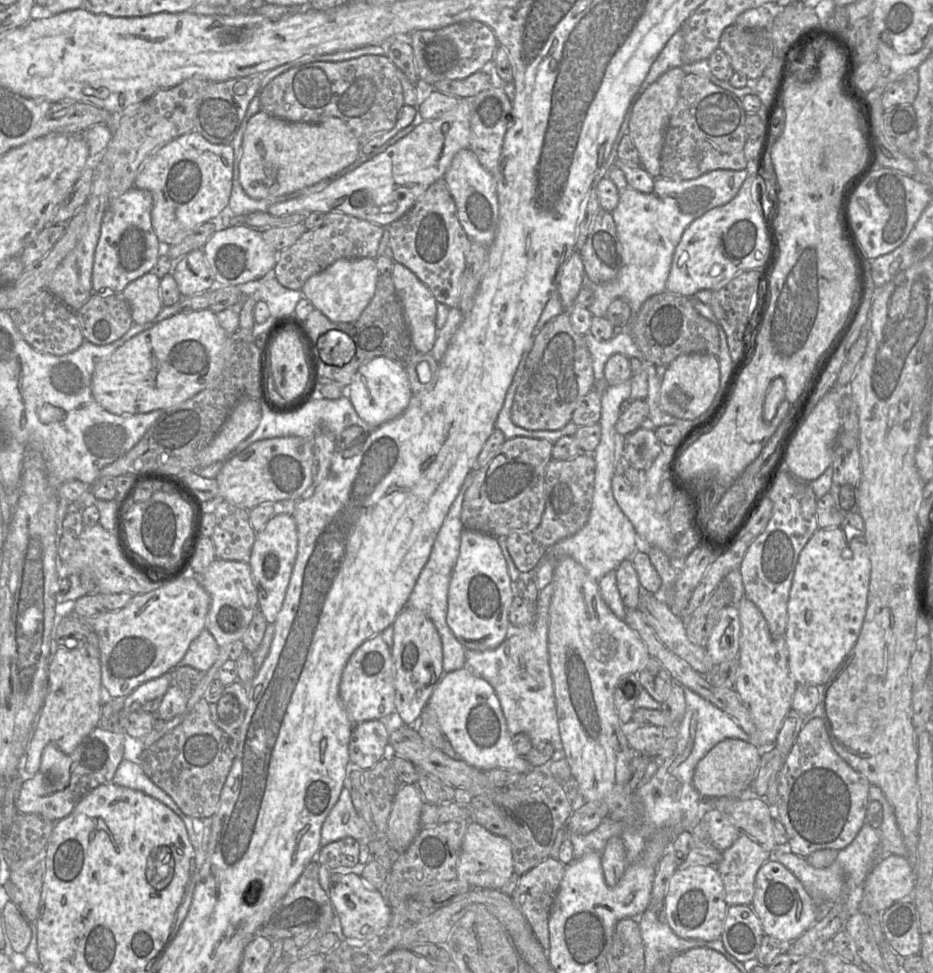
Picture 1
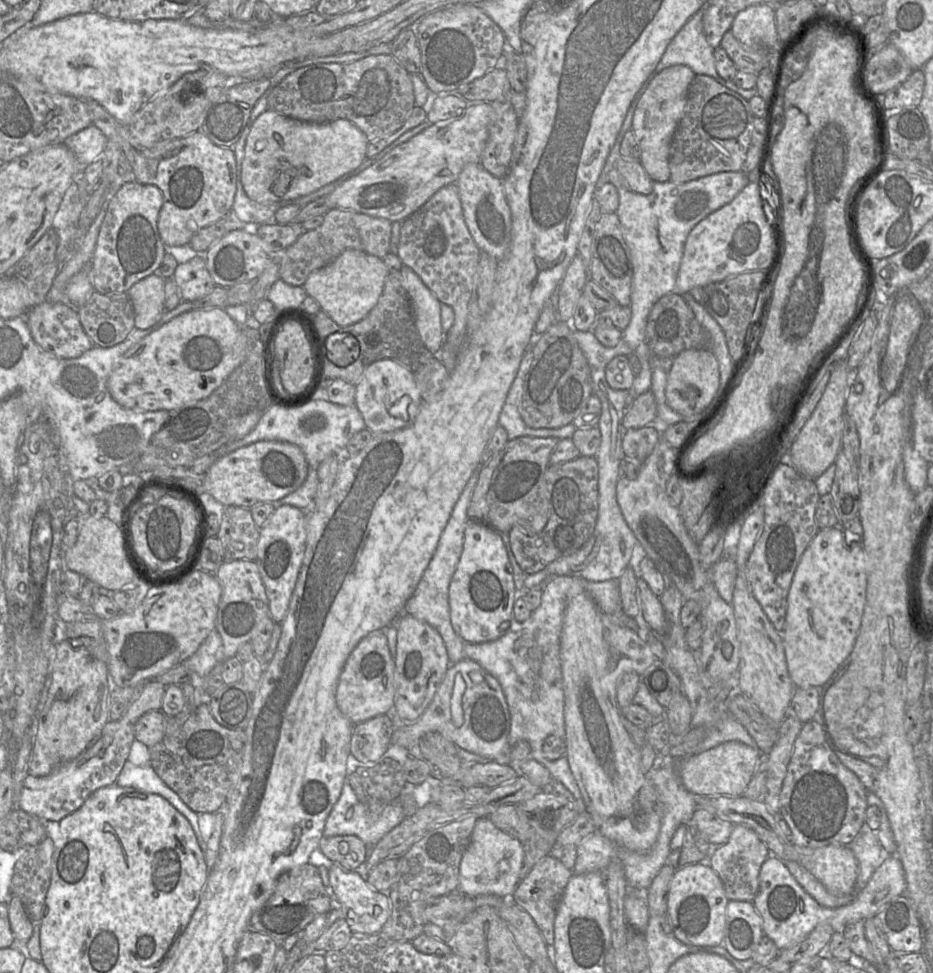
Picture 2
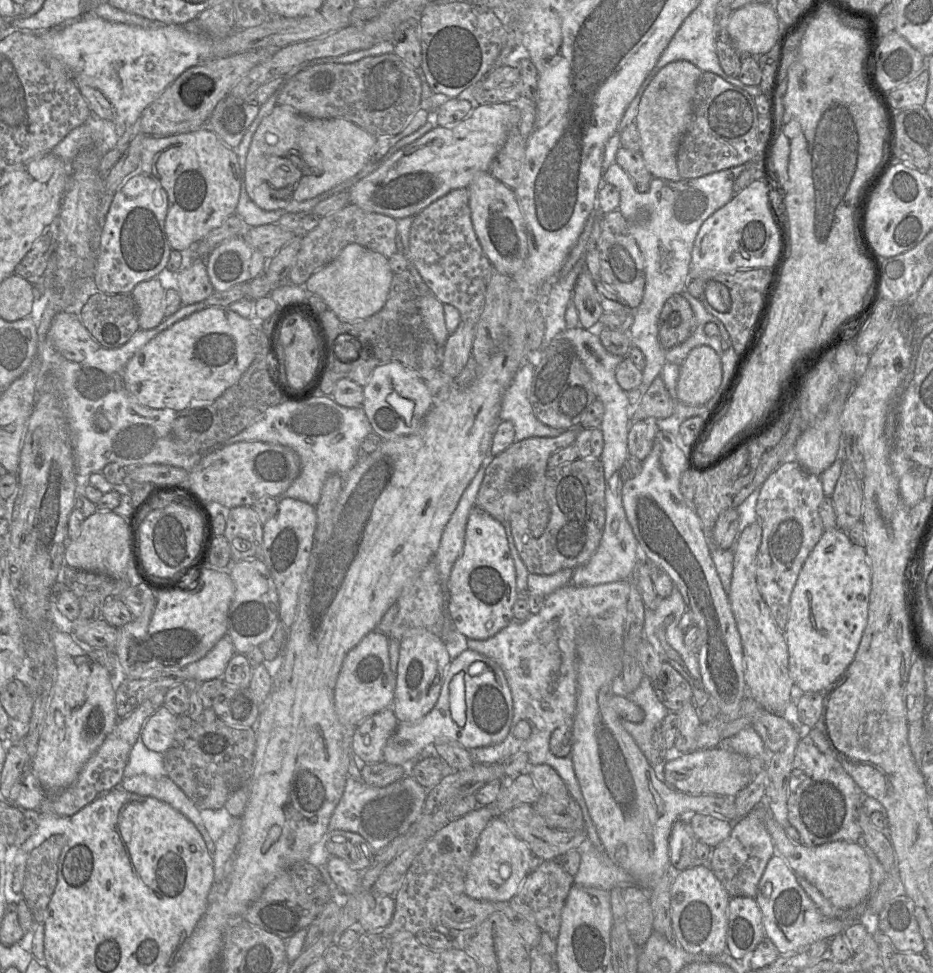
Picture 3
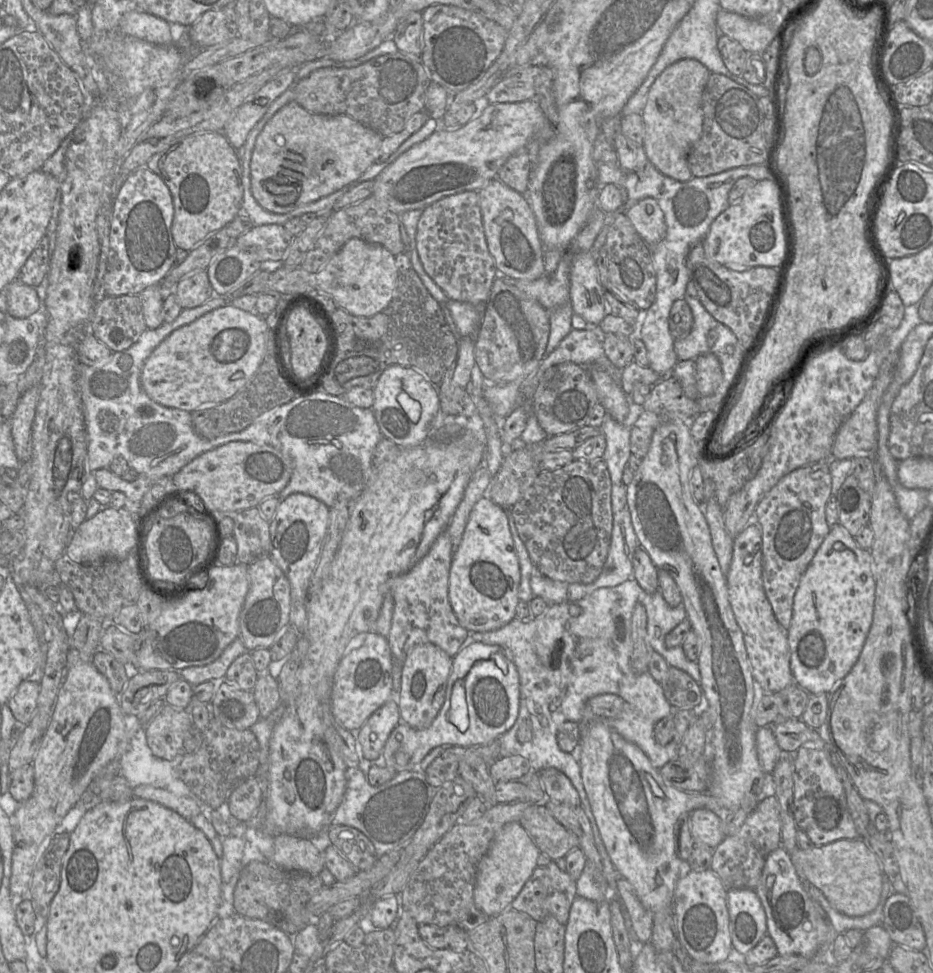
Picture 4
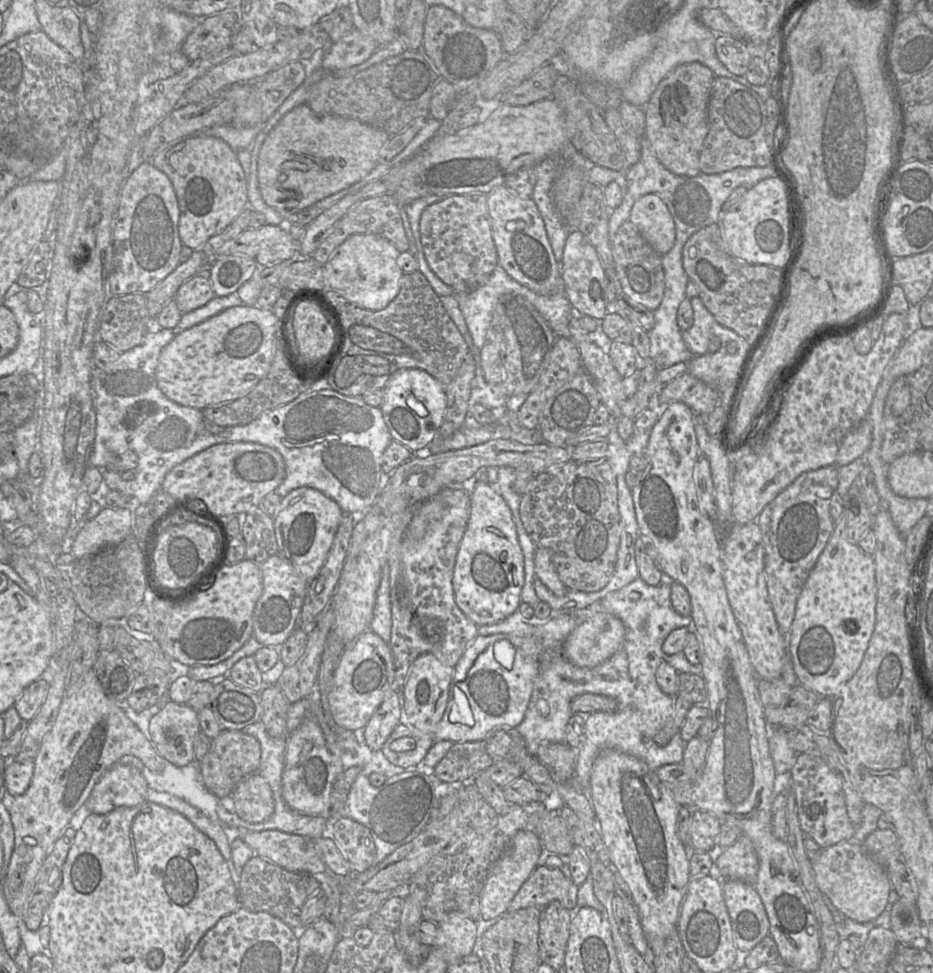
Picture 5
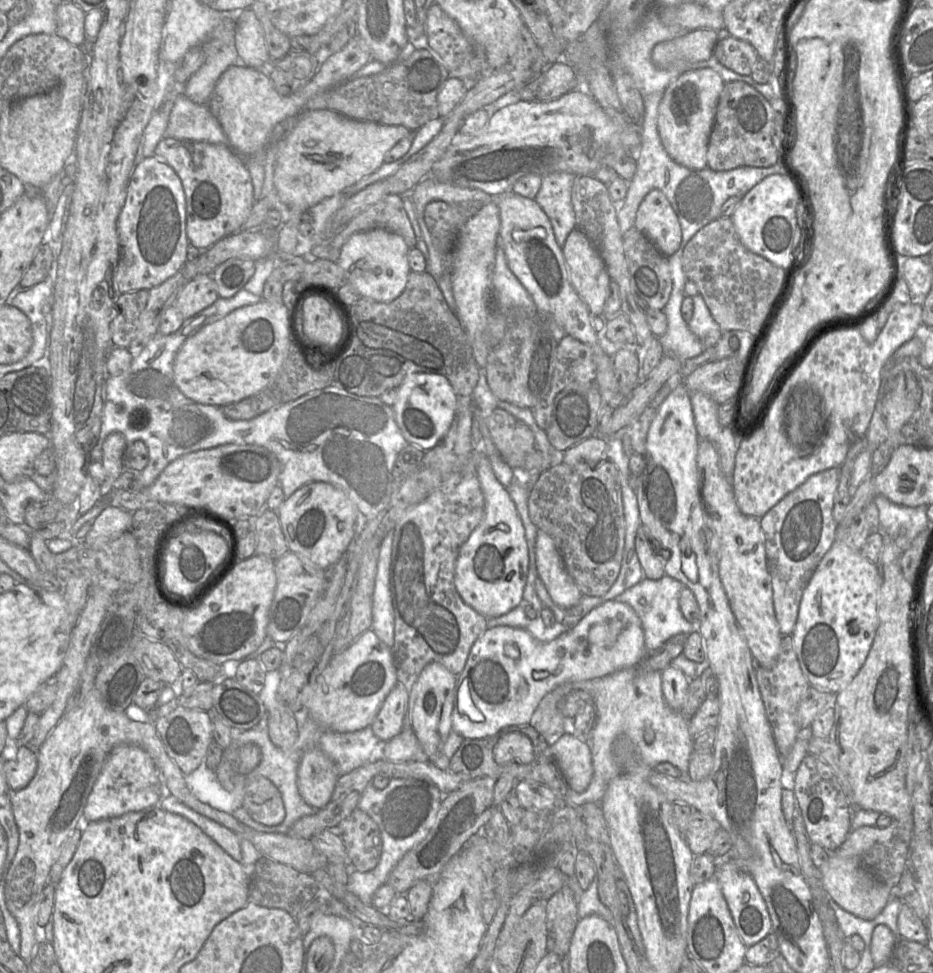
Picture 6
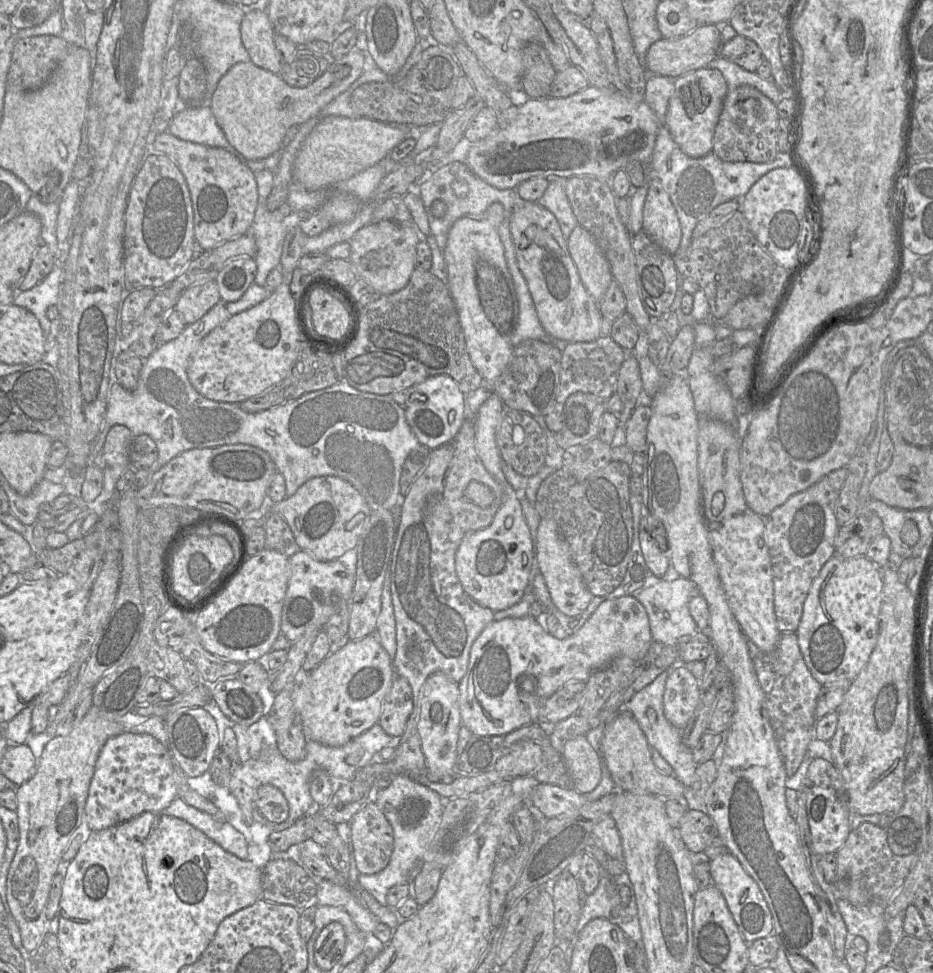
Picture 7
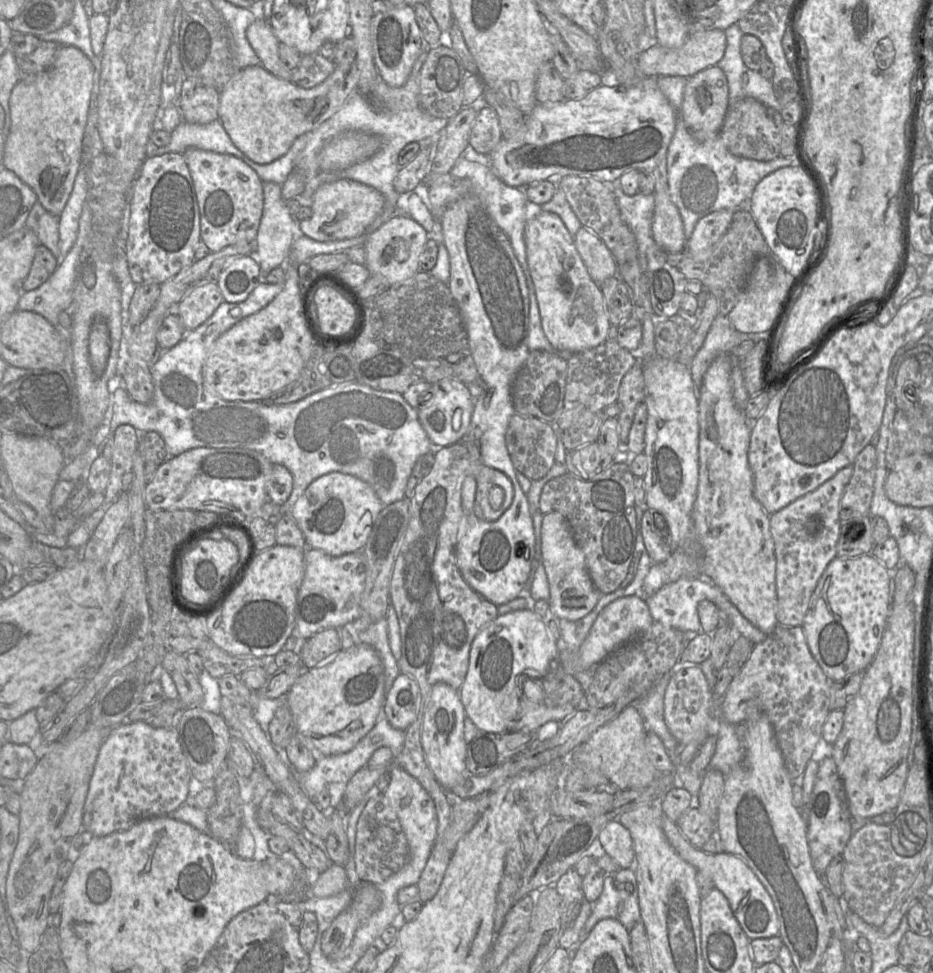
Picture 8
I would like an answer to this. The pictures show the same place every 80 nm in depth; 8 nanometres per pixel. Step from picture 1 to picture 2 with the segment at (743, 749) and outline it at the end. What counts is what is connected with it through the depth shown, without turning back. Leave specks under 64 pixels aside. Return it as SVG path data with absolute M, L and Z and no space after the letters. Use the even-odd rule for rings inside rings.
M739 741L721 743L709 750L677 759L677 770L684 787L696 795L743 796L760 760L757 747Z

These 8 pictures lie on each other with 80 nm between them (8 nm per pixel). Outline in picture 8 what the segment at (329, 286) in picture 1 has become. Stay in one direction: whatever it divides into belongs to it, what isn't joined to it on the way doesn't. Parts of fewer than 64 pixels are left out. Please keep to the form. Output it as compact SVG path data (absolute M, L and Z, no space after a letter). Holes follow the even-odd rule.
M395 214L374 231L366 233L364 265L371 275L381 275L391 285L408 280L419 271L419 257L427 240L427 231L419 223L408 215Z

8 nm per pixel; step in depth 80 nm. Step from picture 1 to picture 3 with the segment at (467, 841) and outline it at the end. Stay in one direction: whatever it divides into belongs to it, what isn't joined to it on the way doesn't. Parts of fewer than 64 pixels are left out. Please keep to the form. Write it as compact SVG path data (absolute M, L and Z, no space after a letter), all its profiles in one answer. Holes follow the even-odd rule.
M494 817L478 838L465 878L465 894L477 900L511 901L530 873L533 858L529 846L511 831L505 820Z

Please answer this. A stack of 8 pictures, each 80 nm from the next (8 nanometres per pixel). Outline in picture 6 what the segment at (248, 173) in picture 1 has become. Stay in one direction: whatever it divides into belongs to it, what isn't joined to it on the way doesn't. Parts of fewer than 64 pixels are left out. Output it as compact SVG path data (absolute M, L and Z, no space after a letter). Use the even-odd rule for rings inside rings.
M308 110L299 115L299 121L277 147L274 168L274 186L279 199L290 209L290 219L276 231L276 252L278 259L289 259L293 256L298 243L299 216L309 207L325 198L341 193L365 176L376 171L384 163L386 154L411 131L404 126L383 125L374 122L359 121L348 118L337 112L325 110Z

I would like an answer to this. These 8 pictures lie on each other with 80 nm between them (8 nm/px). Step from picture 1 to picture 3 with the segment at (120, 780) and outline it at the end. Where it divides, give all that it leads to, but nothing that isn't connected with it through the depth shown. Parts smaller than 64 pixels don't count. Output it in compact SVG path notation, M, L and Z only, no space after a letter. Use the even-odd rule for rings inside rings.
M137 775L123 778L117 787L140 796L153 797L181 812L195 825L202 835L209 853L213 856L214 843L204 826L200 810L168 776L150 777L147 775Z

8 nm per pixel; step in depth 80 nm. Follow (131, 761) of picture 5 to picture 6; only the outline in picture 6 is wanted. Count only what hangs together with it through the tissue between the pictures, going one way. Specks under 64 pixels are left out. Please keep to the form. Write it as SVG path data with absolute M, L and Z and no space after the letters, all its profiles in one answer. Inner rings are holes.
M206 763L185 775L185 782L191 793L201 802L228 814L233 812L232 795L223 788L215 772Z

